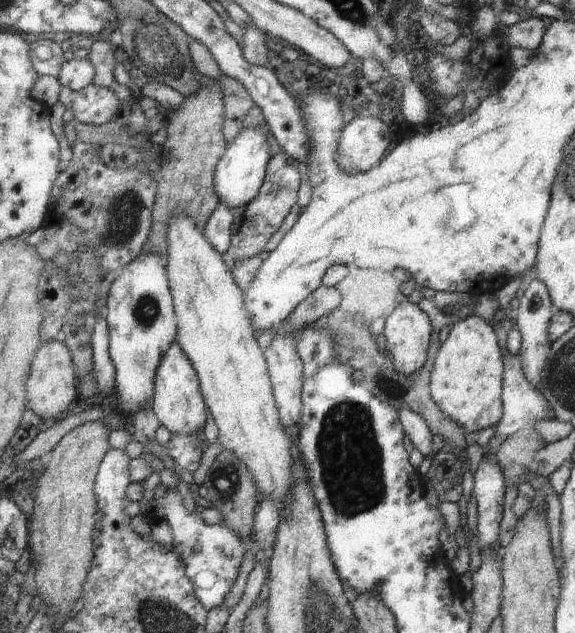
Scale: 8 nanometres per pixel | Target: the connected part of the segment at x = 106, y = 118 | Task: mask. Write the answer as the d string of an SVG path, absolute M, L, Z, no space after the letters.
M92 84L83 90L62 88L60 102L70 110L75 119L92 125L106 125L121 114L119 96L112 88Z

